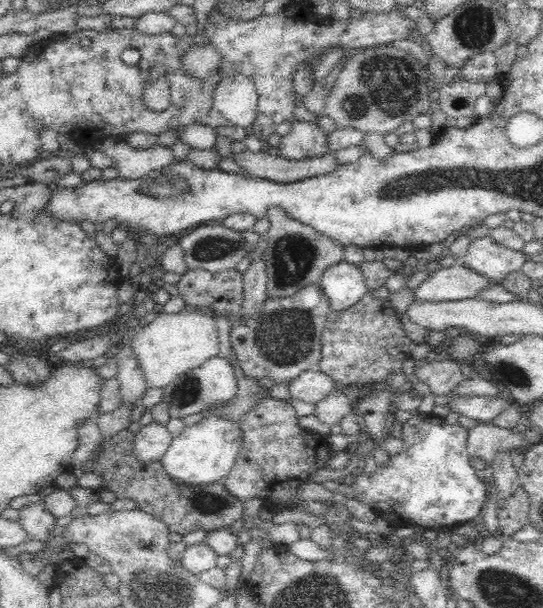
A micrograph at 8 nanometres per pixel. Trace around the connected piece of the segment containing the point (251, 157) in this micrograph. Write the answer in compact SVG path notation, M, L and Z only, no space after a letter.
M244 151L233 157L235 163L241 166L243 175L288 184L330 174L342 165L338 163L334 152L299 161L289 161L284 157L273 156L264 151L259 153Z

